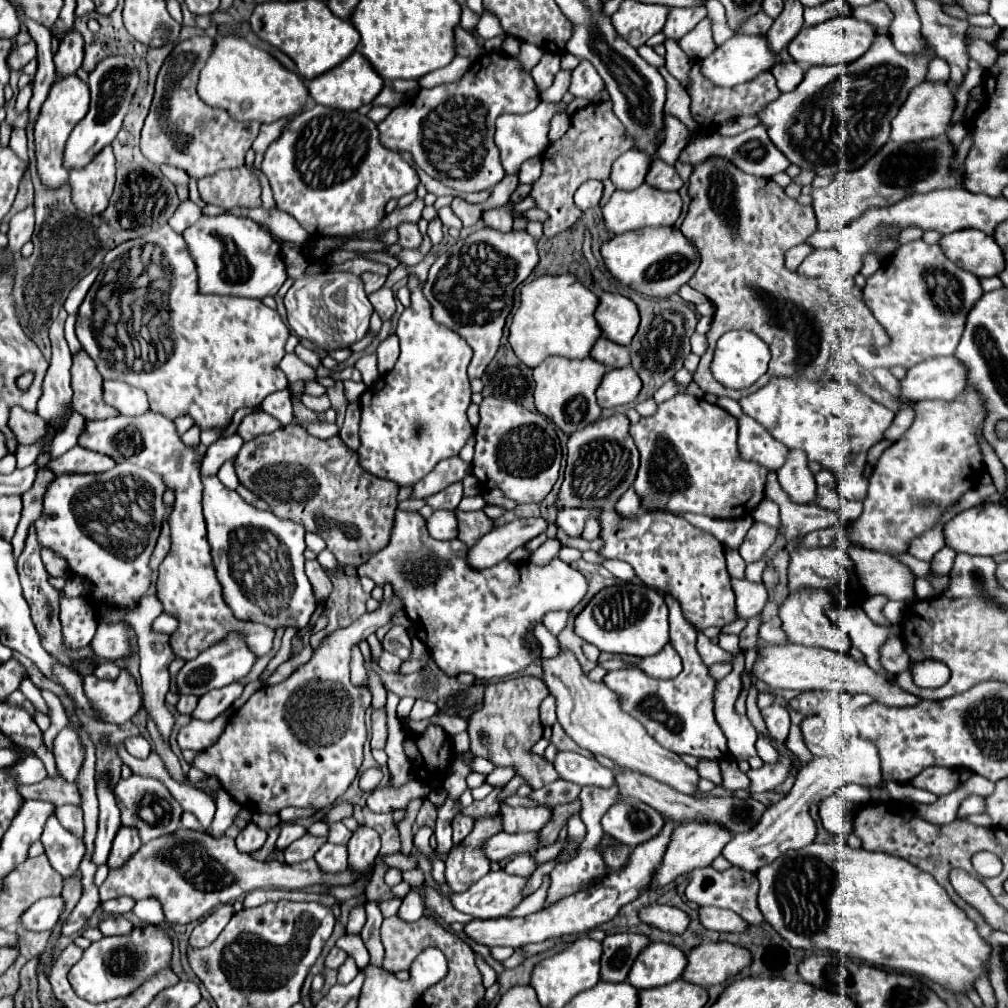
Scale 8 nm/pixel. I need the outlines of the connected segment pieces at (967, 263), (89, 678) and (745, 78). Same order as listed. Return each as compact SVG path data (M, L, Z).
M959 230L957 234L941 236L939 246L941 246L941 250L945 252L945 256L947 256L951 262L955 262L955 264L961 266L963 270L975 274L977 278L997 276L997 274L1005 268L1005 258L1003 258L1001 248L999 248L997 242L993 240L993 236L981 234L981 230Z
M121 670L115 680L100 680L94 674L85 675L85 694L93 700L105 722L125 724L141 710L141 696L131 672Z
M735 34L729 38L725 44L717 46L713 54L701 60L701 74L711 80L715 86L737 86L753 80L757 74L763 70L769 70L775 64L775 56L771 54L767 46L767 38L757 38L757 36L745 36L745 34Z

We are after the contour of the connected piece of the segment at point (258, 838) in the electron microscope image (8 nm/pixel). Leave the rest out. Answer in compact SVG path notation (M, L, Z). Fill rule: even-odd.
M247 824L247 826L237 834L235 844L237 844L237 848L239 848L241 852L249 852L249 854L251 854L251 852L255 852L255 850L259 850L259 848L263 846L265 838L267 838L265 830L261 830L261 828L253 826L253 824Z

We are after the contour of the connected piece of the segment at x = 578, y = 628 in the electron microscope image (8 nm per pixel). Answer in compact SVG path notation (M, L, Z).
M617 584L603 588L575 618L575 634L603 652L627 656L657 654L669 642L667 604L663 594L643 584Z

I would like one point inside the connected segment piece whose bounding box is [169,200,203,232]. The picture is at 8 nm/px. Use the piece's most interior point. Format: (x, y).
(188, 213)

